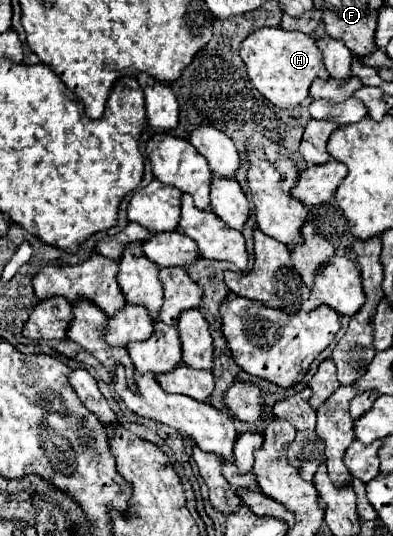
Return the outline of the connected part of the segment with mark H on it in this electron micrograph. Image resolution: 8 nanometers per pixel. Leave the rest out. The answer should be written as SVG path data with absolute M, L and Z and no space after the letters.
M265 27L249 37L241 45L241 59L247 67L247 75L253 87L277 107L297 107L307 99L309 87L315 77L329 79L329 73L321 61L321 49L315 39L301 31L283 31L281 27Z

